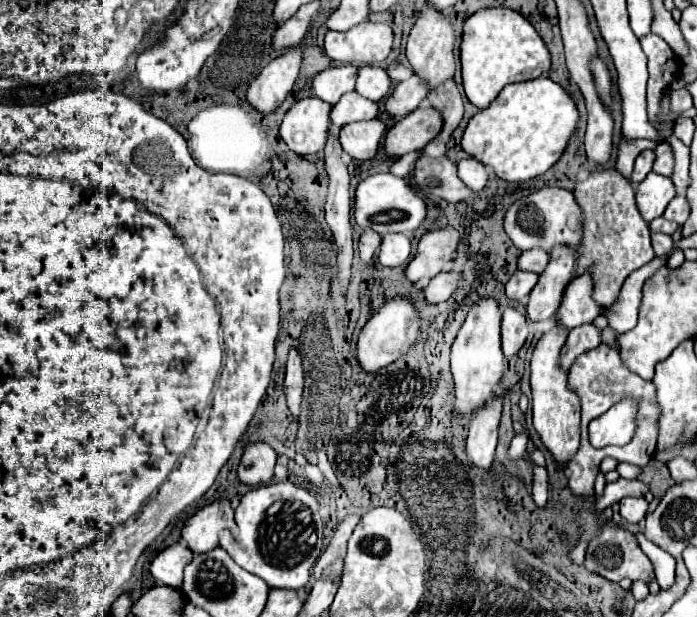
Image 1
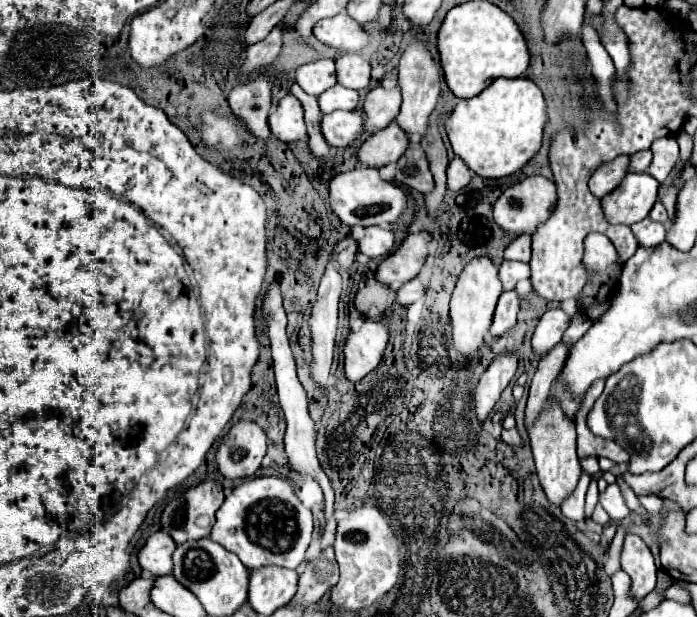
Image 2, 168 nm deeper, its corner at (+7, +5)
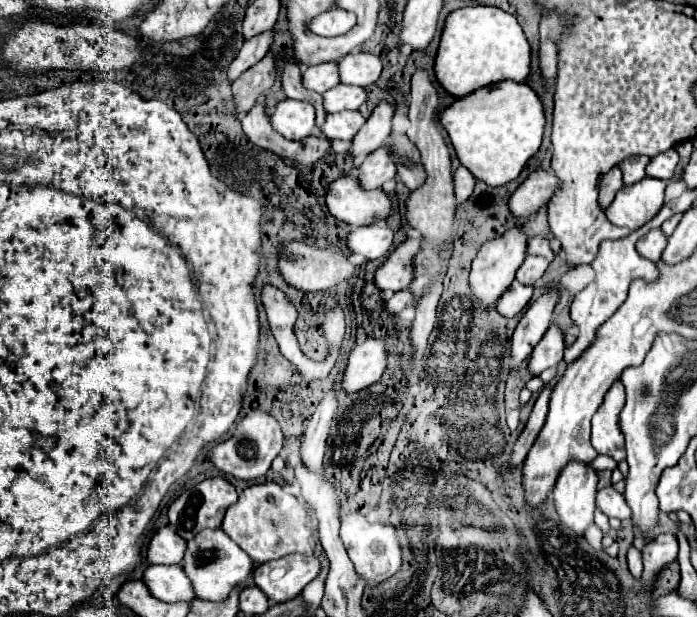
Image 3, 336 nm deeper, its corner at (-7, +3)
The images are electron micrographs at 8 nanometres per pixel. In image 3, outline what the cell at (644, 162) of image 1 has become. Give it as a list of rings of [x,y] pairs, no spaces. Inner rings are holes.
[[[614,166],[610,172],[606,172],[604,176],[602,176],[602,180],[600,180],[600,206],[602,208],[606,208],[606,206],[610,206],[612,204],[612,200],[614,200],[614,196],[616,196],[616,192],[620,190],[624,186],[624,182],[622,182],[622,170],[618,168],[618,166]]]

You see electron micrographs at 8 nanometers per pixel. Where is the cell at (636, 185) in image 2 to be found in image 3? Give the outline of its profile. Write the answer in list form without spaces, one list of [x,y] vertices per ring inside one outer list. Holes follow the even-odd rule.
[[[642,178],[636,184],[624,186],[614,202],[606,208],[606,216],[614,226],[626,226],[630,230],[642,228],[664,206],[664,180]]]

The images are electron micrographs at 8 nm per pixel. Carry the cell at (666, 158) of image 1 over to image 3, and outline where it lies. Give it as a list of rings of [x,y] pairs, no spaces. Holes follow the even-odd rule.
[[[632,156],[620,164],[624,172],[624,184],[634,184],[646,176],[646,164],[650,164],[650,156]]]

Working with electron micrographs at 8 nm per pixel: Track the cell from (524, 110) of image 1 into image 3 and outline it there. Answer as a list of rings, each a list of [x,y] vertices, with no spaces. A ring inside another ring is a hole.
[[[502,80],[498,84],[480,88],[466,98],[458,98],[448,110],[440,114],[442,126],[448,130],[448,136],[456,148],[456,154],[460,162],[470,168],[470,172],[486,182],[488,186],[504,186],[510,180],[516,180],[526,162],[538,152],[544,136],[544,126],[546,126],[546,116],[544,116],[544,106],[538,94],[526,84],[526,82],[514,82],[514,80]]]

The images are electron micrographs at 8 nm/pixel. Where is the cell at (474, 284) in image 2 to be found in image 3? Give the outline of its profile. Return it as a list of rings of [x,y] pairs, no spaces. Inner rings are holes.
[[[512,228],[504,236],[486,242],[480,248],[478,256],[474,258],[472,270],[470,270],[470,290],[472,290],[474,298],[484,308],[496,306],[502,292],[506,292],[506,288],[510,288],[510,282],[514,282],[514,274],[520,268],[520,264],[524,262],[524,258],[526,258],[526,238],[520,228]]]

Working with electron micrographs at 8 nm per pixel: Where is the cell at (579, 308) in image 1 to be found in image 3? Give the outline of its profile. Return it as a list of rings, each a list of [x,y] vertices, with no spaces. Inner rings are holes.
[[[550,326],[548,332],[544,334],[544,338],[534,348],[528,370],[534,376],[538,376],[542,370],[546,370],[550,366],[558,366],[558,362],[564,358],[564,350],[566,350],[564,332],[560,330],[560,326]]]

